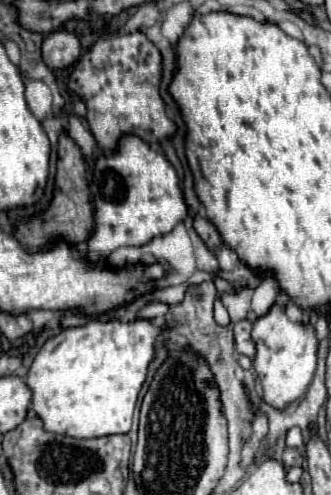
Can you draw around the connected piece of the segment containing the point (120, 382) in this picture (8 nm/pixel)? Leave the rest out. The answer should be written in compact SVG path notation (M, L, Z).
M90 320L84 326L66 328L58 336L46 340L26 376L26 384L32 390L32 410L42 418L46 432L74 438L126 434L132 426L132 410L144 384L148 364L154 358L154 338L160 330L162 326L154 326L148 320Z

